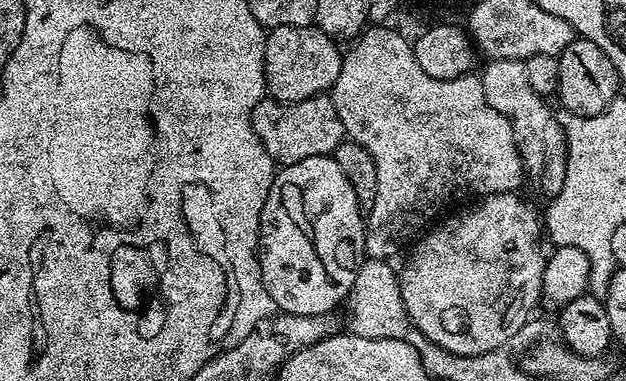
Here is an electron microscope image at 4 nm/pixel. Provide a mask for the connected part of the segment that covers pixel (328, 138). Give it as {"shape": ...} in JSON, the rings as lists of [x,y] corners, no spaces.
{"shape":[[[328,93],[298,102],[274,102],[268,96],[262,98],[253,109],[253,131],[263,148],[267,148],[267,156],[281,166],[299,164],[299,160],[311,156],[332,155],[333,149],[346,141],[343,120],[339,120],[339,112],[335,112],[335,104]]]}

